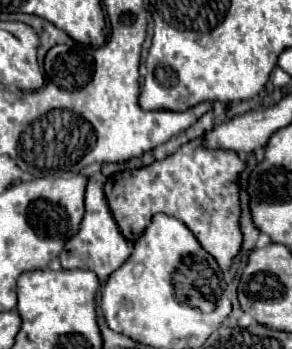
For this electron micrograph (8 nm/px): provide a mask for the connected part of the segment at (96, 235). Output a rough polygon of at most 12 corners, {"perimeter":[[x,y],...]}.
{"perimeter":[[90,176],[86,216],[60,254],[62,268],[106,280],[132,254]]}

